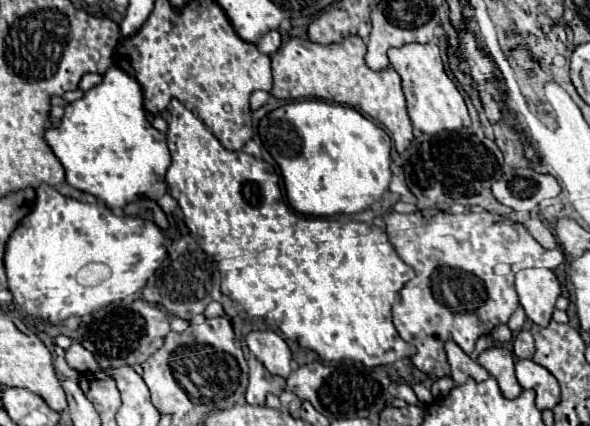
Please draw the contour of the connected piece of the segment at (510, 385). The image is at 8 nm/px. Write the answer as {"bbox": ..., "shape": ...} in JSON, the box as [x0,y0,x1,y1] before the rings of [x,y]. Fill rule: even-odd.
{"bbox":[478,345,522,399],"shape":[[[494,345],[494,347],[480,353],[478,363],[484,369],[488,369],[488,373],[492,377],[496,377],[496,381],[502,389],[502,395],[506,399],[514,399],[514,397],[520,395],[522,387],[520,387],[520,383],[516,381],[516,375],[514,375],[514,357],[512,357],[510,349],[502,347],[502,345]]]}

